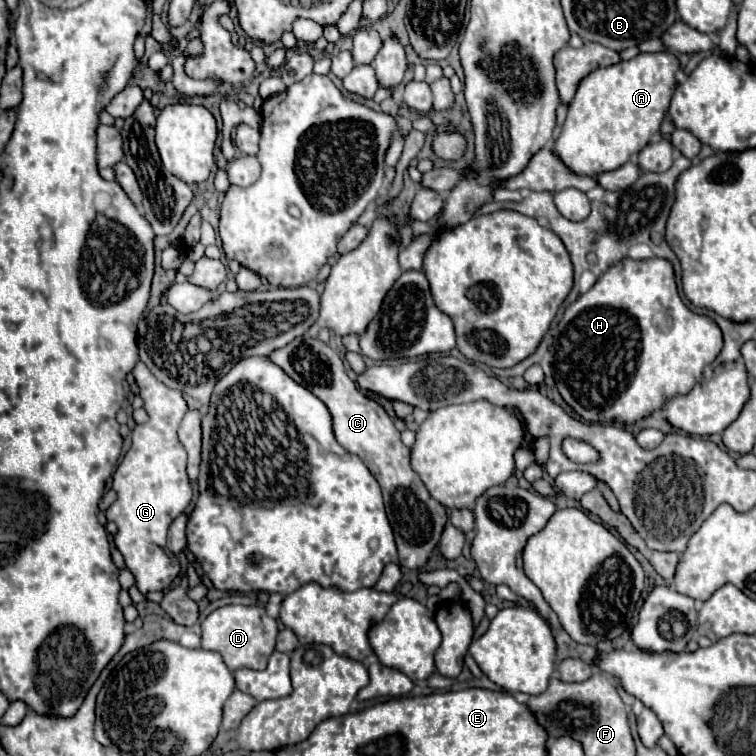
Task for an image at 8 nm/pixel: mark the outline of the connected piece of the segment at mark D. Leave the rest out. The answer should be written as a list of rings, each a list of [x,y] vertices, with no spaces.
[[[222,606],[206,616],[202,622],[202,648],[218,652],[226,666],[236,672],[238,668],[264,670],[270,654],[274,652],[278,626],[276,620],[258,606]]]

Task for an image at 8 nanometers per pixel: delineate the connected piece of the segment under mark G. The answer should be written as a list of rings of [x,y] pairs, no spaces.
[[[138,362],[132,374],[136,378],[136,384],[140,388],[140,398],[144,400],[144,408],[150,418],[146,424],[140,424],[132,430],[132,446],[114,472],[114,490],[118,492],[118,498],[106,510],[106,518],[116,522],[118,526],[118,534],[114,538],[116,548],[122,552],[128,570],[134,574],[136,586],[140,588],[142,594],[146,594],[156,590],[168,590],[168,586],[180,572],[178,558],[166,548],[166,534],[174,518],[178,518],[186,510],[186,506],[192,502],[192,486],[186,474],[186,450],[178,440],[178,426],[188,410],[188,404],[180,390],[172,390],[166,384],[162,384],[144,362]]]

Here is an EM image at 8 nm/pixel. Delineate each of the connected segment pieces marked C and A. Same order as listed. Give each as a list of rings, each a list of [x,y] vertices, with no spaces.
[[[304,334],[300,338],[294,338],[294,342],[284,346],[282,350],[274,350],[274,354],[270,354],[268,358],[282,366],[282,370],[286,370],[290,378],[302,382],[302,386],[306,386],[312,394],[326,402],[332,414],[334,436],[338,444],[356,454],[382,486],[384,506],[396,536],[400,564],[410,570],[420,570],[438,548],[440,536],[448,522],[448,514],[446,508],[430,496],[418,474],[412,470],[410,448],[402,444],[400,432],[394,428],[390,416],[380,404],[366,398],[356,388],[354,380],[350,380],[344,370],[342,358],[322,340]]]
[[[658,52],[658,54],[638,54],[636,58],[632,58],[632,60],[628,60],[628,62],[620,62],[620,64],[614,64],[614,66],[608,66],[608,68],[598,68],[598,70],[594,70],[590,76],[586,76],[586,78],[582,80],[582,84],[580,84],[574,100],[572,100],[570,106],[568,106],[568,116],[566,116],[566,120],[564,120],[564,124],[562,124],[562,130],[560,130],[560,136],[558,136],[556,144],[554,144],[554,154],[562,160],[562,164],[564,164],[570,172],[574,172],[574,174],[578,174],[578,176],[598,176],[598,174],[602,174],[602,172],[610,172],[610,170],[616,170],[616,168],[620,168],[622,164],[626,164],[626,162],[632,158],[632,154],[638,154],[638,152],[650,142],[650,138],[660,130],[662,118],[666,116],[668,106],[670,106],[670,98],[672,98],[672,94],[674,94],[674,90],[676,90],[676,78],[674,78],[674,74],[678,72],[678,68],[680,68],[680,62],[678,62],[678,58],[676,58],[674,54],[670,54],[670,52]]]

